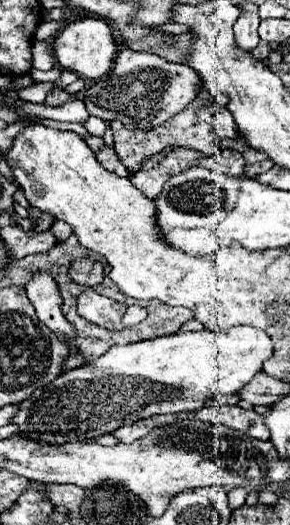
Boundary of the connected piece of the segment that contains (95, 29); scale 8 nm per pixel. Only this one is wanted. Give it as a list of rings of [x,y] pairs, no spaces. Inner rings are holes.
[[[82,17],[82,19],[68,23],[62,31],[56,33],[52,45],[54,45],[54,55],[56,55],[58,65],[62,65],[68,71],[78,73],[84,79],[104,77],[112,69],[116,53],[118,53],[118,43],[108,23],[102,19],[94,19],[94,17]]]

